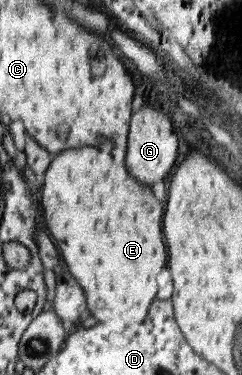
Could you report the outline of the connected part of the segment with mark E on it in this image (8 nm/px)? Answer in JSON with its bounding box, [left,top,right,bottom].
[40,146,166,326]

